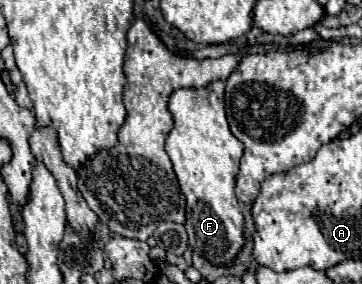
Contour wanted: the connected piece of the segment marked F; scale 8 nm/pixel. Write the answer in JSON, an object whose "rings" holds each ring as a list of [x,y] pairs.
{"rings":[[[215,82],[213,86],[209,84],[199,90],[179,88],[171,94],[169,110],[175,126],[167,136],[165,150],[187,200],[185,228],[189,234],[189,246],[213,266],[231,266],[245,246],[245,218],[235,196],[235,176],[239,172],[243,144],[229,130],[223,100],[225,86],[221,84],[223,82]]]}

